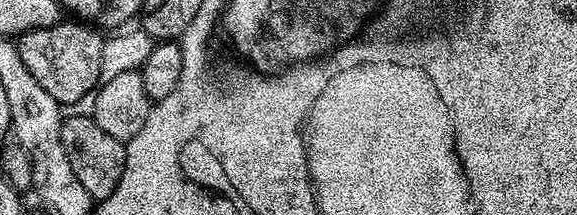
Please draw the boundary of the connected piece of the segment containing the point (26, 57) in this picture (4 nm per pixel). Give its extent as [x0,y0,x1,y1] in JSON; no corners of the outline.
[17,22,104,106]

